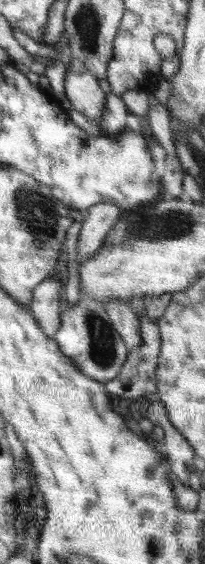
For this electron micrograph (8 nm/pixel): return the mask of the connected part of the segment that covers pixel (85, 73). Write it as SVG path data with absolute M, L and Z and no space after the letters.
M70 59L64 76L67 98L74 109L92 121L100 121L106 109L105 92L100 88L97 77L76 59Z

